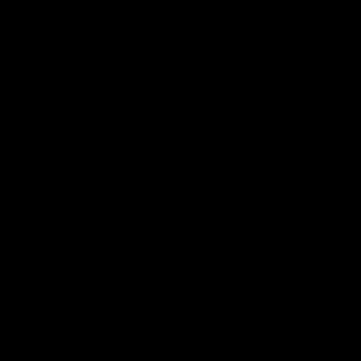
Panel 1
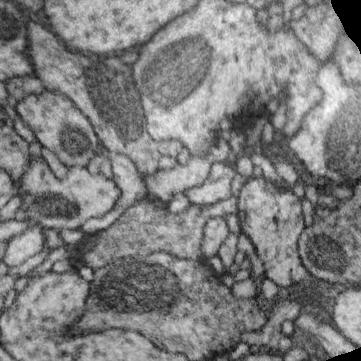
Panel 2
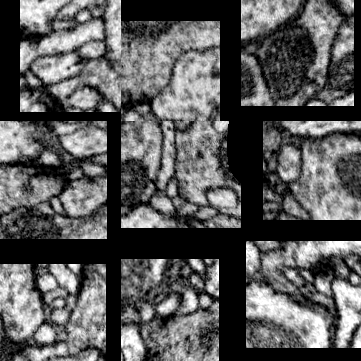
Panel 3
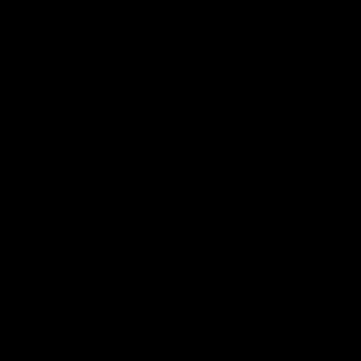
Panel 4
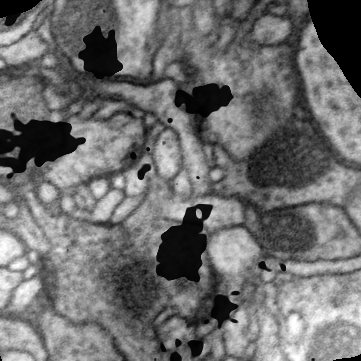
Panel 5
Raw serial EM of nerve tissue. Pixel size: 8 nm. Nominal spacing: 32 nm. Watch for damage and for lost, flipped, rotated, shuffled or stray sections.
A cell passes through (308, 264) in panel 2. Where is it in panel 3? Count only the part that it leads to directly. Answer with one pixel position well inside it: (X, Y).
(190, 347)

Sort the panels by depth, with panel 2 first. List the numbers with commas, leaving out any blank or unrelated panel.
2, 3, 5

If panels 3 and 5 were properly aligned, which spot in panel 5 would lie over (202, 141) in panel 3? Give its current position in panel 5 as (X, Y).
(351, 302)

